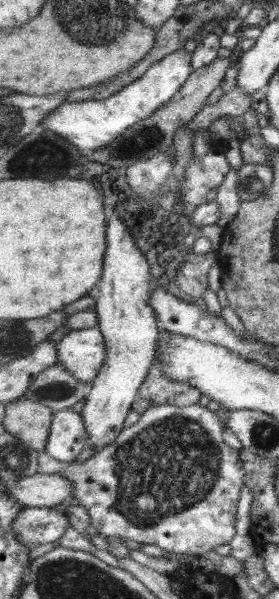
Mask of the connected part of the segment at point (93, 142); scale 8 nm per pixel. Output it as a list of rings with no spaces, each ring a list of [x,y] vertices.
[[[180,49],[153,64],[142,78],[131,82],[106,100],[64,103],[43,120],[44,131],[58,134],[80,149],[93,151],[104,148],[125,130],[131,129],[140,121],[162,110],[162,106],[169,103],[173,96],[179,93],[184,83],[195,72],[192,61],[193,52]]]

